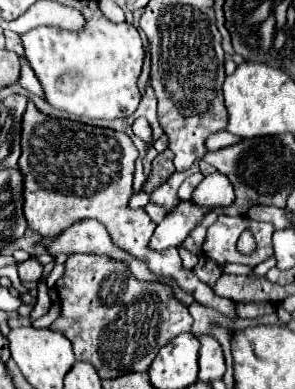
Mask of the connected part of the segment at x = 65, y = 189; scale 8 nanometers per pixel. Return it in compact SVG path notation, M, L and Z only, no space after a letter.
M29 102L23 116L21 148L23 154L19 158L19 168L25 176L23 210L31 230L37 230L43 236L55 236L83 218L95 218L107 228L119 248L137 258L143 258L151 272L173 276L183 290L193 292L199 304L215 308L231 318L237 316L235 302L219 298L209 284L201 282L193 274L193 270L183 268L177 248L167 248L163 252L147 248L155 224L143 208L131 210L127 206L129 198L133 196L133 170L139 156L127 134L99 126L87 126L73 120L51 118L39 112L33 102Z

